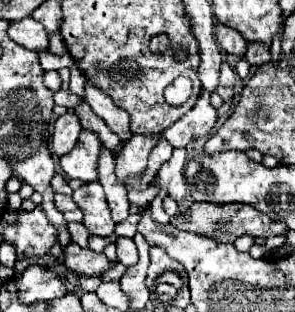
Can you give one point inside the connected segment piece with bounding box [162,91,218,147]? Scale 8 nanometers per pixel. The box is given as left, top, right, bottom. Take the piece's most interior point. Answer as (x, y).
(202, 117)

